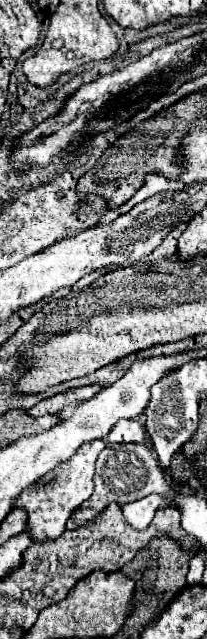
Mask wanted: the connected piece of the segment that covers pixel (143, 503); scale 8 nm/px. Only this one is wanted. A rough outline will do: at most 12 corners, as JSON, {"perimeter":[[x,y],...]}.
{"perimeter":[[159,494],[121,506],[133,528],[151,524],[155,510],[161,508]]}

